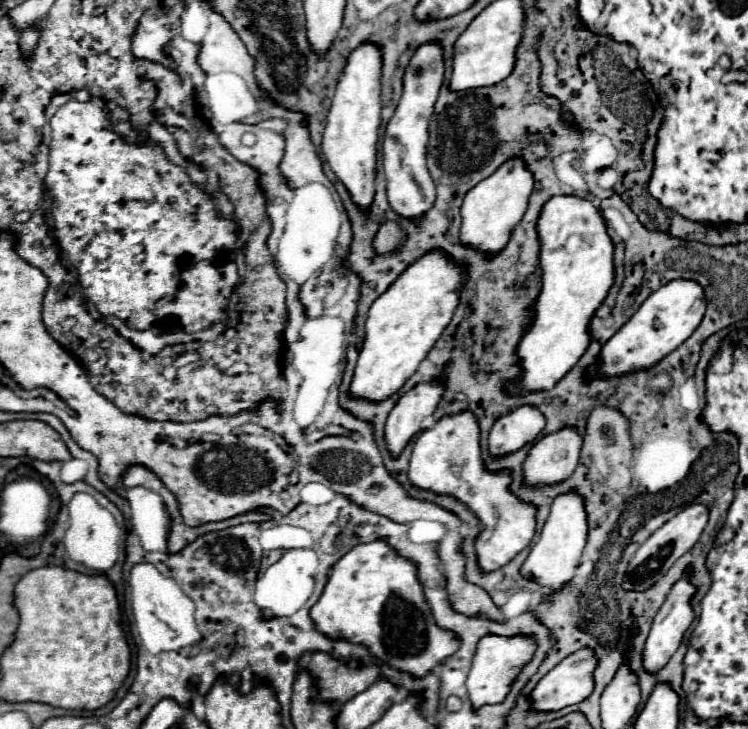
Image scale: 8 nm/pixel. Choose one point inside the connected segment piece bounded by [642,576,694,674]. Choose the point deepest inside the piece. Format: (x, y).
(673, 619)

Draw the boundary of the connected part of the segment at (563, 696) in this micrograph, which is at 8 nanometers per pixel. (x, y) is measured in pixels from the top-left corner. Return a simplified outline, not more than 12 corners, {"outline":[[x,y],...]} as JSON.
{"outline":[[590,648],[564,658],[530,692],[530,710],[556,712],[594,690]]}

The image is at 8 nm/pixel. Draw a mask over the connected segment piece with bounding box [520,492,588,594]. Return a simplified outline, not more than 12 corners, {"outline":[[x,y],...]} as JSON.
{"outline":[[556,496],[520,568],[546,594],[574,578],[586,546],[582,498]]}

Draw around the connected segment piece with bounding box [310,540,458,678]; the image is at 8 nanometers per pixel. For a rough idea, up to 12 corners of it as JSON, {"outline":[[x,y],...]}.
{"outline":[[382,540],[334,564],[326,638],[424,678],[458,650],[416,566]]}

